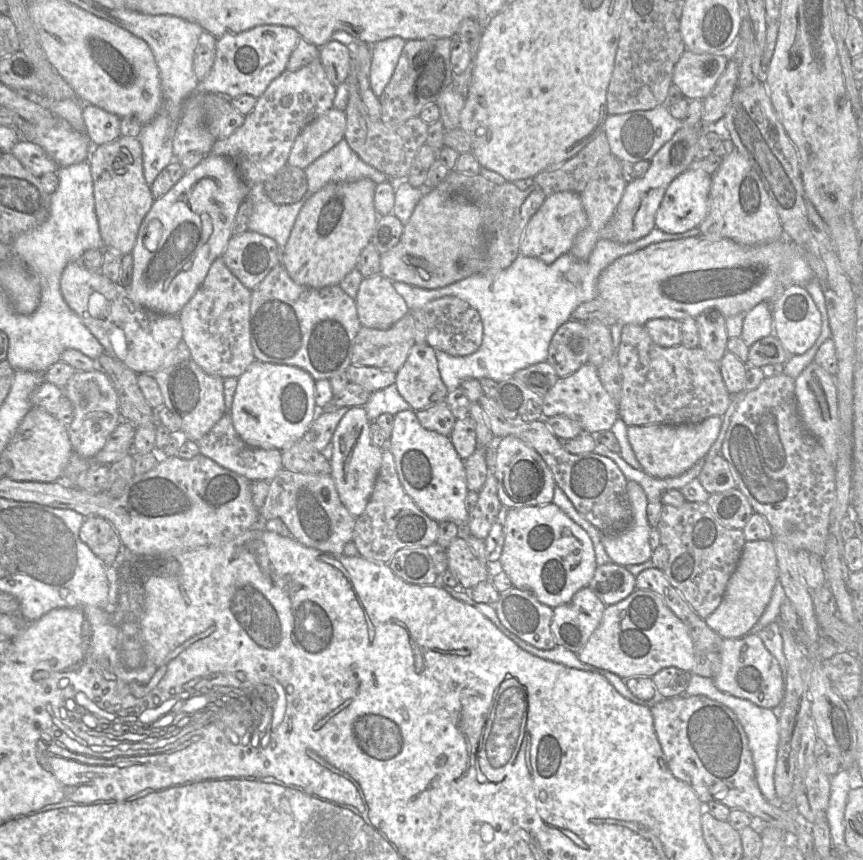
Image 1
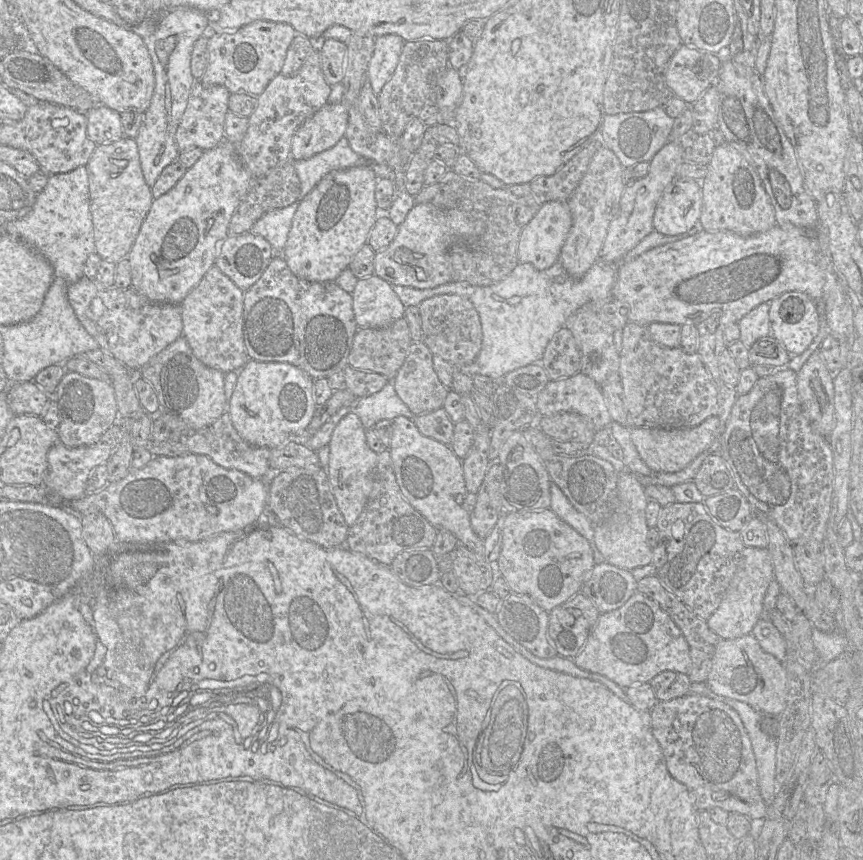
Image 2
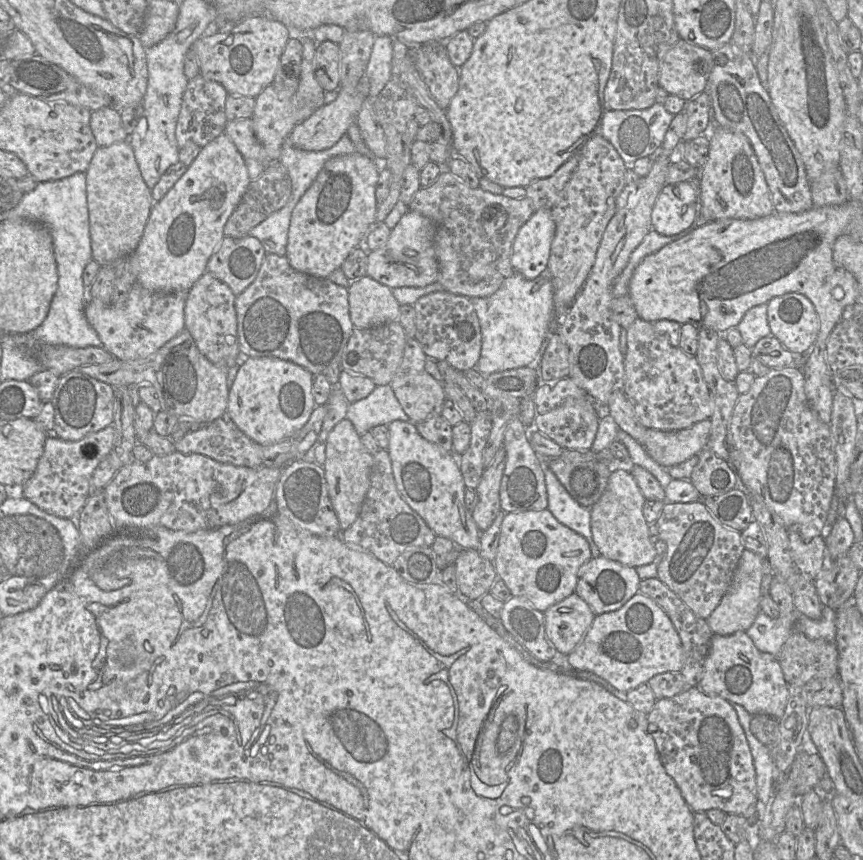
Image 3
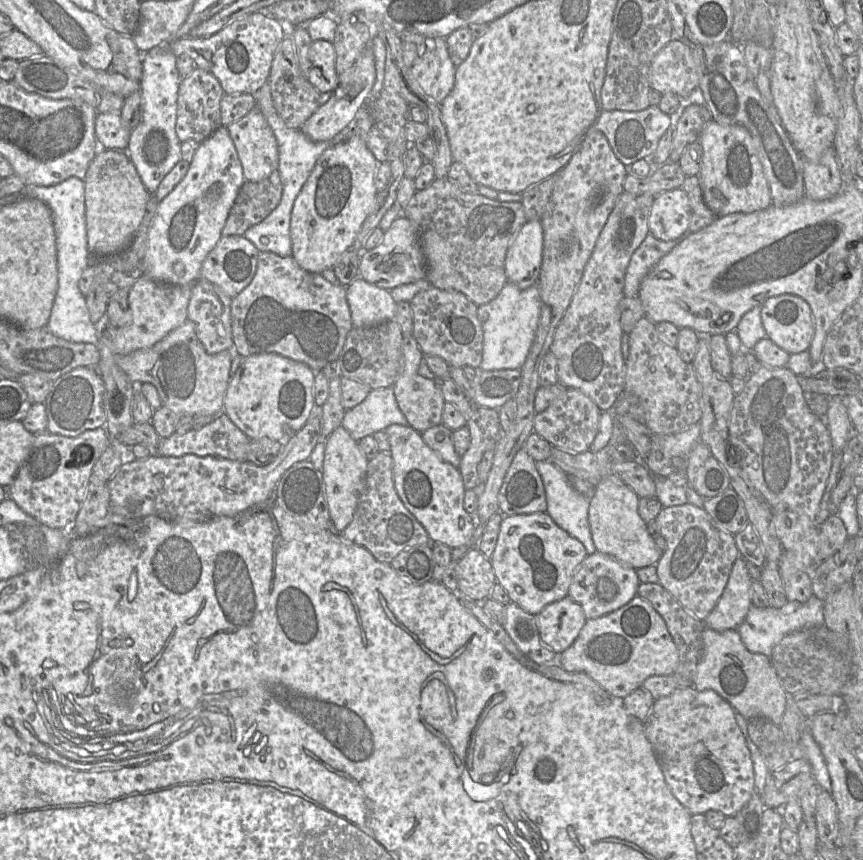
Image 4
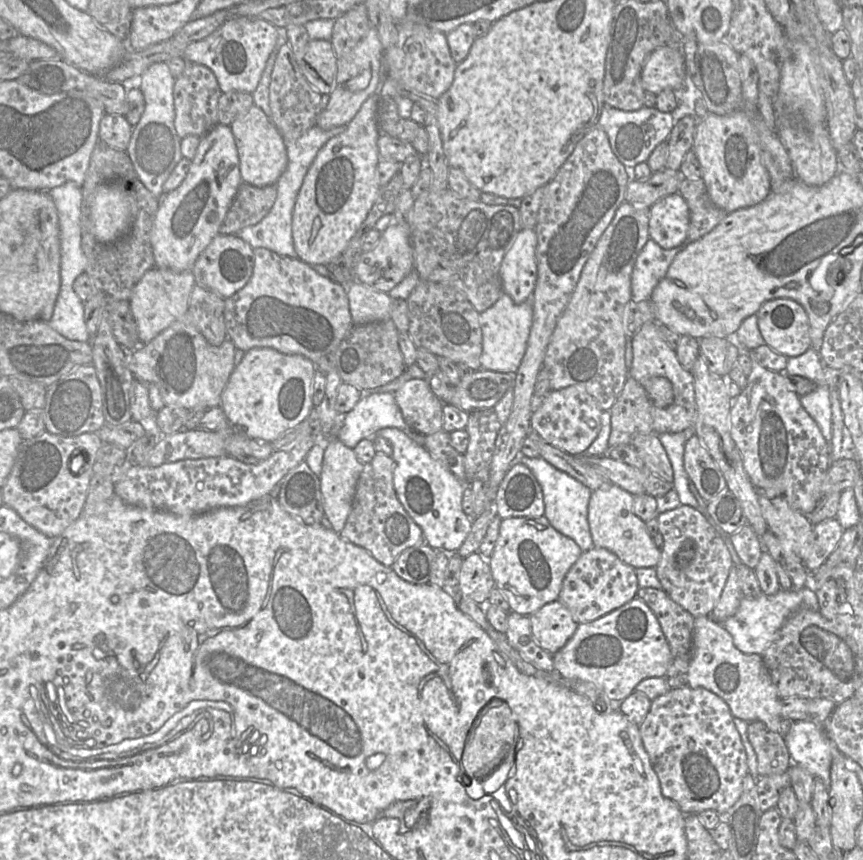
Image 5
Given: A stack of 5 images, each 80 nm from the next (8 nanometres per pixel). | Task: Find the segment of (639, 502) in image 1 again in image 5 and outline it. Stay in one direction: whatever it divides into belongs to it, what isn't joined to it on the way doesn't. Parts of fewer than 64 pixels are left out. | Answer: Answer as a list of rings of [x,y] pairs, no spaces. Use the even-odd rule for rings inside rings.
[[[605,483],[600,489],[594,490],[588,504],[588,523],[593,545],[596,548],[606,549],[615,554],[621,561],[633,568],[656,567],[660,557],[661,549],[654,543],[653,537],[649,535],[643,522],[633,512],[634,496],[612,483]]]

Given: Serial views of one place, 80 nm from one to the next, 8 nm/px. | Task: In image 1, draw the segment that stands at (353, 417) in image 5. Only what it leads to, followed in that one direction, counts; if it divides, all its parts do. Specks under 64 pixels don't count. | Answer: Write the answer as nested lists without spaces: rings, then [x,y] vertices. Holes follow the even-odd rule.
[[[395,383],[373,392],[363,408],[370,422],[374,422],[384,413],[396,415],[401,411],[412,410],[410,404],[399,394]]]

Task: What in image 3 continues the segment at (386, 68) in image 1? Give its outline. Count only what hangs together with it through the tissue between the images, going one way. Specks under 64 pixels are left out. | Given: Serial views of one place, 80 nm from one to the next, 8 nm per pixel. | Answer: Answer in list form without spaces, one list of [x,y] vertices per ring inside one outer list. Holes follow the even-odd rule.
[[[376,36],[366,69],[368,96],[375,98],[392,77],[393,38]]]

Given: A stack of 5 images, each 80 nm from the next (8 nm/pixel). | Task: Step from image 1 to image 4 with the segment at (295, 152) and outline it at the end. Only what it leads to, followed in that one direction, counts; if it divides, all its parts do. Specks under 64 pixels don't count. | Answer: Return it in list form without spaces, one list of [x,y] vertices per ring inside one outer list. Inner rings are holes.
[[[370,43],[356,62],[346,71],[338,75],[338,86],[325,104],[322,104],[302,125],[301,131],[312,141],[321,142],[332,139],[349,126],[361,107],[366,106],[369,94],[376,78],[375,57]]]

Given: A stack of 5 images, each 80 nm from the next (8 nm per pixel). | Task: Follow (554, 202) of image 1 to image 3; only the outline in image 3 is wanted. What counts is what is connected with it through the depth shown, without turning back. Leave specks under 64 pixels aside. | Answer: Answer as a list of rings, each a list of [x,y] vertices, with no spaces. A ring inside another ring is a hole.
[[[536,210],[514,239],[511,263],[515,272],[533,280],[547,270],[555,231],[556,224],[551,210]]]

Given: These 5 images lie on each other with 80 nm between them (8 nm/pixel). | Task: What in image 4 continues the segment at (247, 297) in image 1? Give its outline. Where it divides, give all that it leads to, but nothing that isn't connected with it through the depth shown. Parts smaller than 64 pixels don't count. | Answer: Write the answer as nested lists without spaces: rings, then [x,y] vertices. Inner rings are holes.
[[[198,279],[192,284],[187,318],[194,323],[196,335],[208,354],[217,354],[234,346],[230,315],[231,301],[232,298],[218,286],[204,279]]]

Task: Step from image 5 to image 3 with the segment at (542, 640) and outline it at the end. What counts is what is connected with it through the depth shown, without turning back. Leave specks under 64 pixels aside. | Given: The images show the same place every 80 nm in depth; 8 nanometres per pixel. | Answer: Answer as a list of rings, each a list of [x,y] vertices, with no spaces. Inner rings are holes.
[[[575,592],[544,612],[547,639],[558,655],[569,655],[583,640],[595,614]]]

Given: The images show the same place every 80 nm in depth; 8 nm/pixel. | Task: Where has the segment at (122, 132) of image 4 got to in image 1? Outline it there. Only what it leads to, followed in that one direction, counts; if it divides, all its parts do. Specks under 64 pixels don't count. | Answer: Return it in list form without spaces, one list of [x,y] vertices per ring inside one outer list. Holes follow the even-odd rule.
[[[83,104],[85,133],[92,146],[115,141],[121,136],[121,118],[91,104]]]

